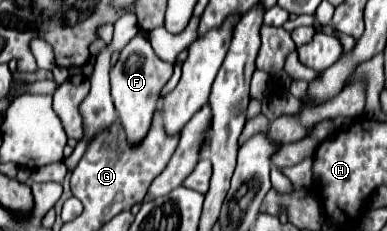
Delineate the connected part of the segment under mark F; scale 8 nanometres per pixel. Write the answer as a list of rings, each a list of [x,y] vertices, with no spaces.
[[[137,34],[123,47],[121,57],[111,66],[109,75],[113,103],[115,103],[115,109],[121,117],[121,125],[123,125],[125,135],[131,141],[131,145],[137,145],[147,135],[153,115],[157,111],[157,103],[161,99],[161,89],[169,81],[171,73],[173,73],[173,65],[161,61],[153,53],[149,40],[141,34]]]

